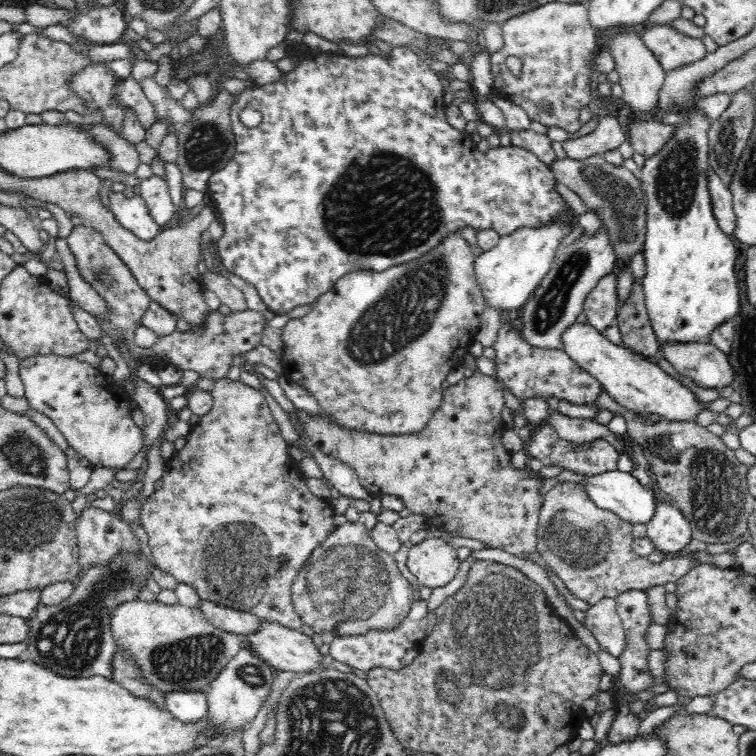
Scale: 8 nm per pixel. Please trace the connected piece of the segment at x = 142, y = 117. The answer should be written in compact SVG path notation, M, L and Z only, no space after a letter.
M131 77L117 84L114 97L116 97L117 102L119 102L121 106L134 109L144 129L150 128L152 124L157 122L155 108L146 98L146 95L144 95L140 84Z

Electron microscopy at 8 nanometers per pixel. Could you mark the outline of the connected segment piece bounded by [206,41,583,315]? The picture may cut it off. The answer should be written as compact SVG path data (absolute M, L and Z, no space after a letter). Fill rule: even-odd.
M284 41L287 45L288 55L286 58L291 58L293 62L295 62L295 68L292 72L284 73L283 78L280 81L277 81L273 84L266 85L256 85L254 88L244 90L238 96L234 96L235 104L231 107L231 125L232 132L234 133L236 154L232 157L232 160L226 164L224 168L221 168L217 172L212 174L212 177L209 179L208 190L206 192L213 200L215 207L214 211L216 211L217 218L220 218L222 224L224 225L224 234L217 240L216 251L218 256L220 256L220 260L222 264L226 266L227 270L231 273L237 274L240 278L246 280L246 282L250 282L252 286L255 286L258 294L262 298L262 302L266 304L267 308L275 311L276 315L286 315L286 312L290 312L290 310L294 310L294 308L298 308L298 306L302 306L302 304L311 304L316 302L320 296L322 296L325 292L328 292L332 286L334 286L342 276L347 275L352 271L359 271L360 269L372 270L374 272L382 272L384 269L401 265L402 263L414 260L420 256L426 255L428 251L431 251L441 239L446 238L446 236L459 232L460 229L465 226L471 226L474 230L484 230L484 229L492 229L498 233L498 236L503 237L511 232L517 231L522 227L539 227L540 225L547 225L552 219L559 217L560 215L564 216L564 219L568 220L570 223L574 223L574 226L571 227L571 237L567 239L567 241L571 241L574 238L578 238L580 235L583 235L582 228L577 222L577 217L572 213L569 208L567 208L568 204L564 201L563 197L560 193L556 192L555 187L558 184L556 181L556 176L552 173L551 169L548 165L540 160L533 152L530 152L528 149L520 148L516 146L509 145L507 147L499 146L493 149L488 149L486 153L482 153L478 150L477 142L474 142L466 133L466 131L458 131L456 128L452 127L446 119L445 112L445 102L444 102L444 93L445 88L443 88L440 78L438 74L432 71L432 68L426 64L426 62L422 62L412 50L407 47L394 47L392 53L387 55L386 58L382 58L380 56L371 53L366 57L354 58L348 57L346 54L343 55L326 55L326 54L317 54L312 52L305 46L304 44L300 46L292 46ZM245 108L253 108L260 112L263 117L263 120L258 126L249 128L245 126L242 122L240 122L240 112Z

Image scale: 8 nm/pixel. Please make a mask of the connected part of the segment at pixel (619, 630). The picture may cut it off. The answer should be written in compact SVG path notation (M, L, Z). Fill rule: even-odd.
M604 598L586 610L583 625L590 629L602 649L617 658L622 656L627 642L614 599Z

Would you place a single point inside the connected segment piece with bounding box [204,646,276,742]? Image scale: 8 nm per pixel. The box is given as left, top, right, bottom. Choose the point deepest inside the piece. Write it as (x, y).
(234, 697)

